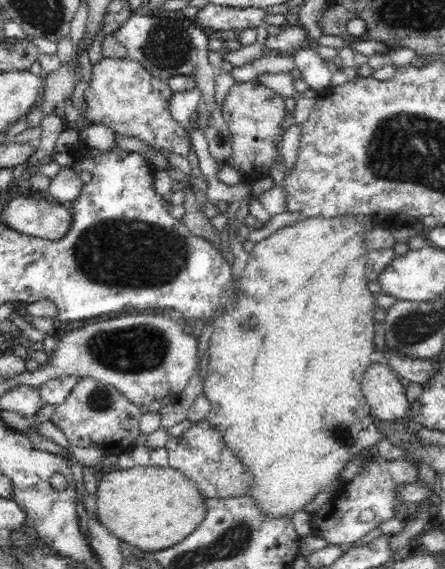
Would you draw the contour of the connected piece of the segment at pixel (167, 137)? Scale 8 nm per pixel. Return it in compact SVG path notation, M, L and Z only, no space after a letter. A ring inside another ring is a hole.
M103 57L93 66L90 86L84 94L87 100L87 127L103 124L114 134L140 138L162 154L169 150L186 157L190 152L192 138L173 119L169 109L169 100L174 92L168 86L168 81L149 73L140 62L128 57Z

